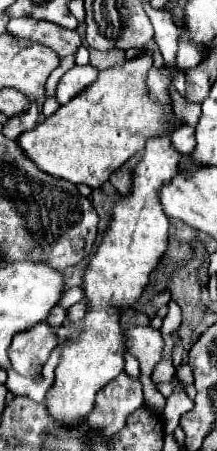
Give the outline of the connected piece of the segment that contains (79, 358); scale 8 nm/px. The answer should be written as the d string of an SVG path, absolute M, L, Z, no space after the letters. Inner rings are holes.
M170 134L156 136L146 142L144 156L134 170L134 194L122 198L112 210L112 222L106 228L104 240L84 274L84 292L88 310L82 320L82 336L72 346L64 348L62 360L56 366L56 380L46 400L48 410L64 424L80 424L92 410L94 394L106 386L124 368L122 354L124 338L120 328L120 312L132 306L148 284L150 272L166 250L168 244L168 216L164 214L158 198L158 188L168 182L178 170L180 154L170 142Z

